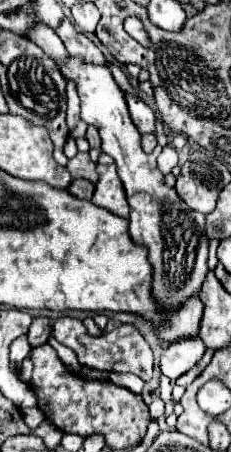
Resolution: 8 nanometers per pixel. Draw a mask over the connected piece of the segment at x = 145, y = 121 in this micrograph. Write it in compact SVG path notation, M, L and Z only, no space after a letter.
M126 94L126 102L130 108L130 116L132 122L136 124L140 134L156 134L154 130L154 112L150 110L148 104L144 104L140 98L134 98L130 94Z

